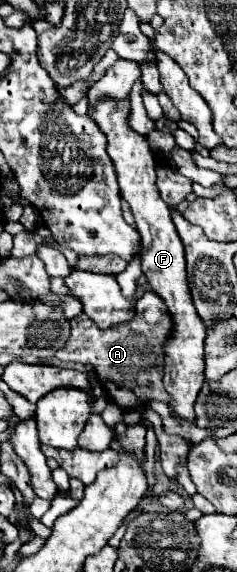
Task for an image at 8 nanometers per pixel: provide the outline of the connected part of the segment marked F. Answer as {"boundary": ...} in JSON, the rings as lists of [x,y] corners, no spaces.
{"boundary":[[[99,99],[93,105],[93,121],[99,125],[99,129],[107,135],[107,153],[115,163],[117,175],[119,175],[119,187],[123,199],[129,203],[137,231],[141,235],[141,271],[151,285],[151,289],[163,299],[169,315],[173,315],[173,335],[167,339],[163,353],[163,385],[167,393],[171,395],[169,409],[171,415],[185,419],[189,423],[195,423],[195,399],[201,391],[201,385],[205,381],[205,325],[201,317],[197,315],[192,302],[191,293],[187,281],[186,260],[184,246],[181,239],[177,239],[177,231],[171,221],[169,207],[161,201],[157,187],[155,187],[155,153],[151,151],[147,137],[133,131],[129,127],[129,111],[131,103],[129,99]]]}

